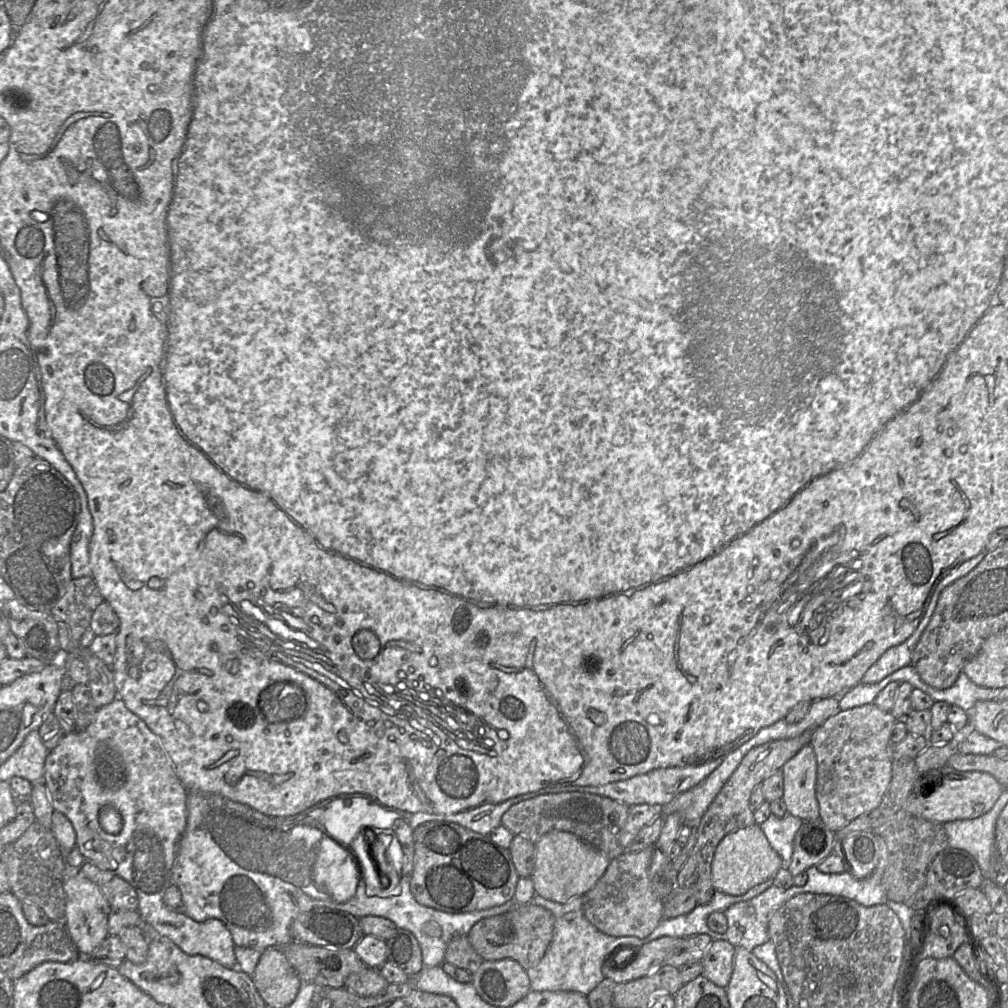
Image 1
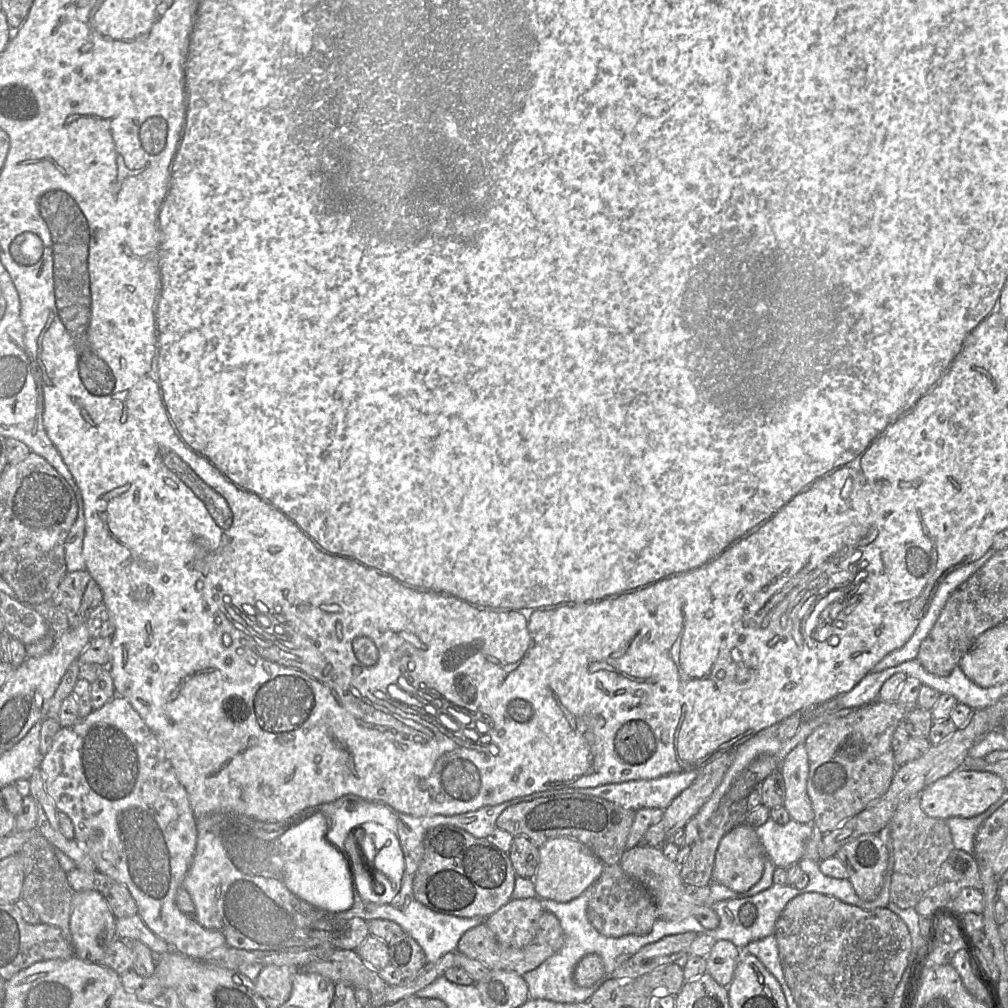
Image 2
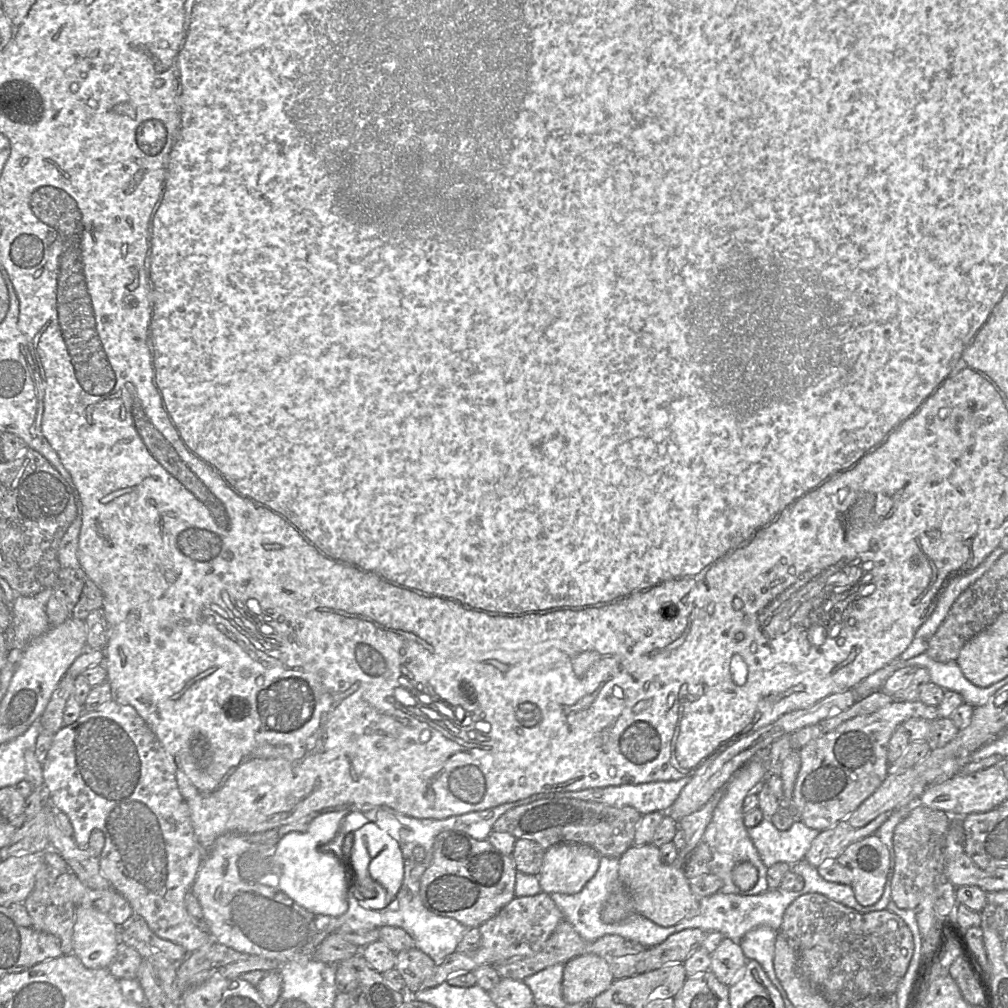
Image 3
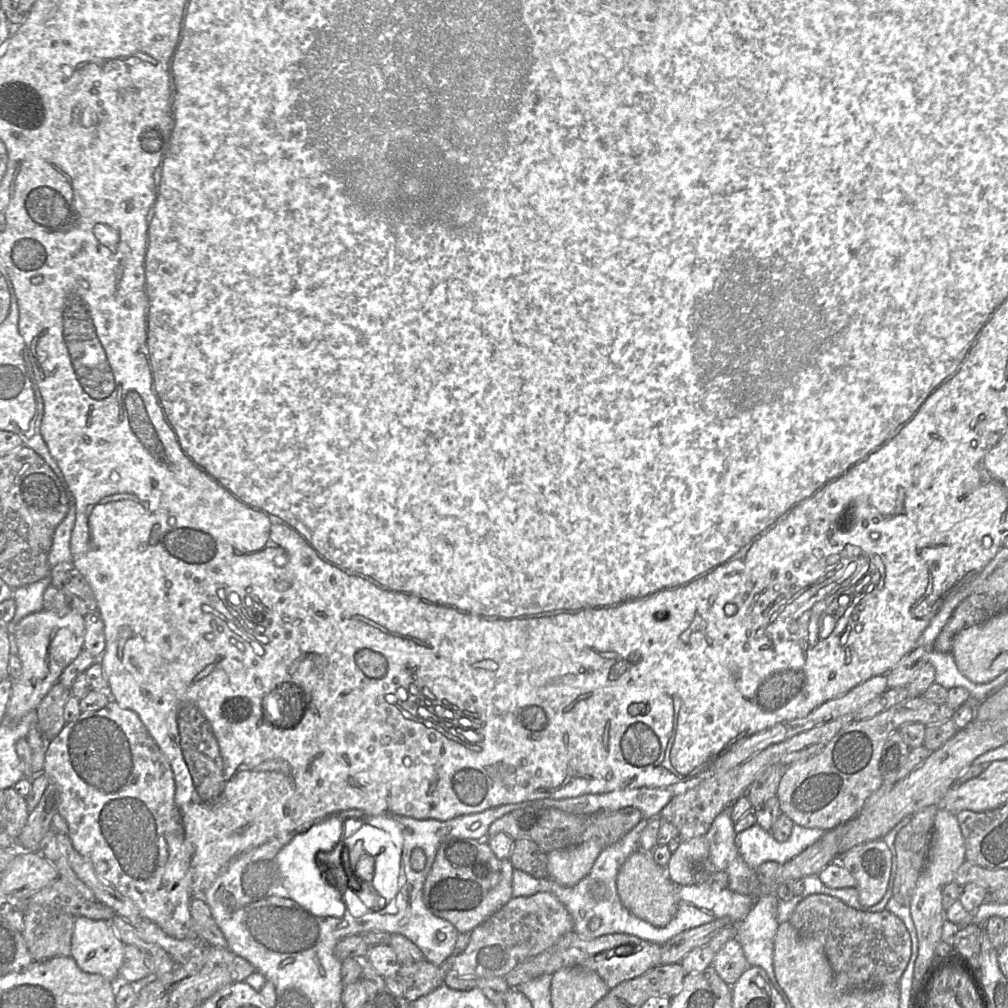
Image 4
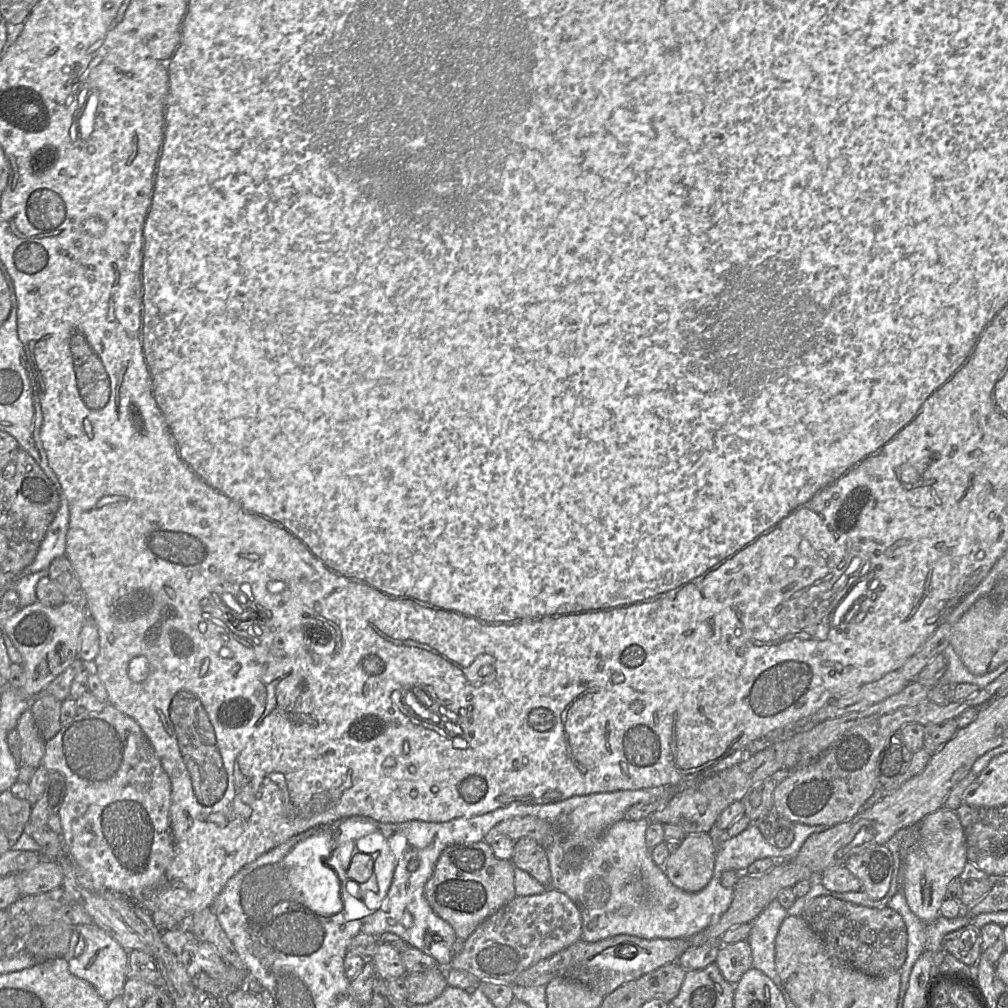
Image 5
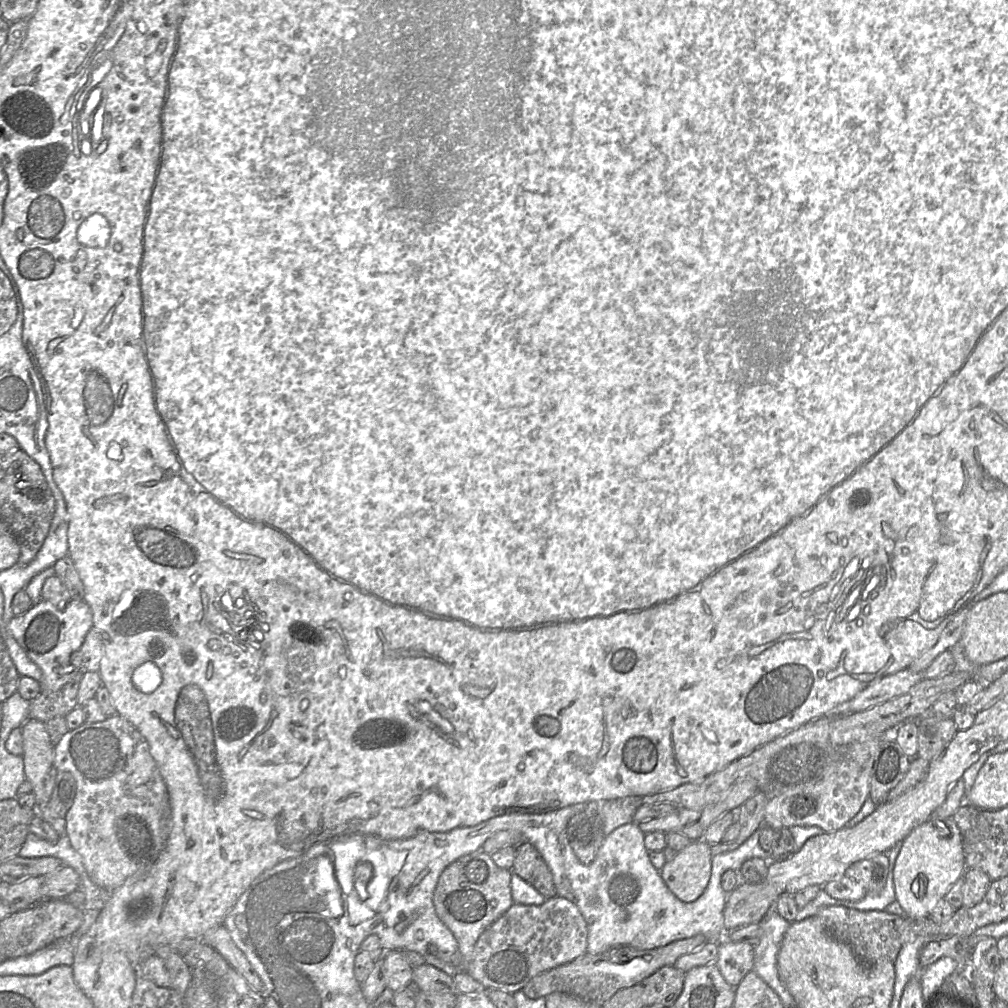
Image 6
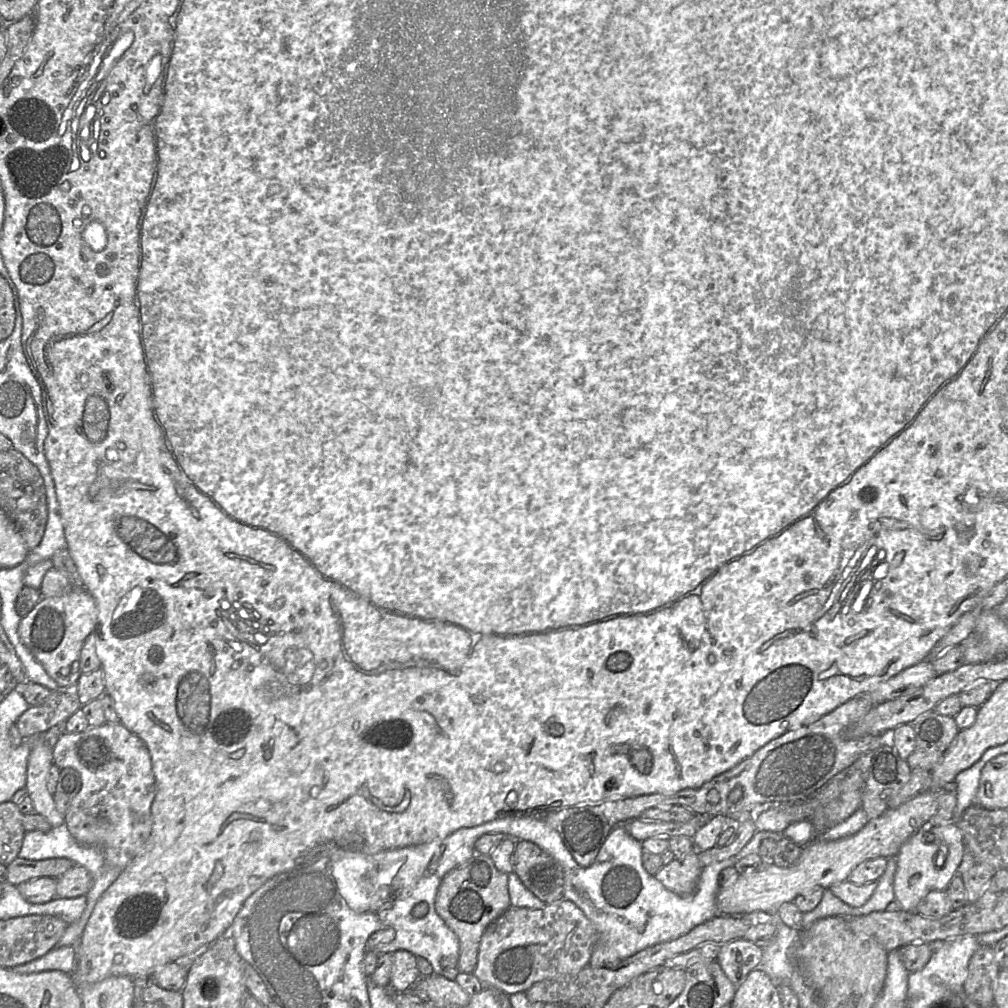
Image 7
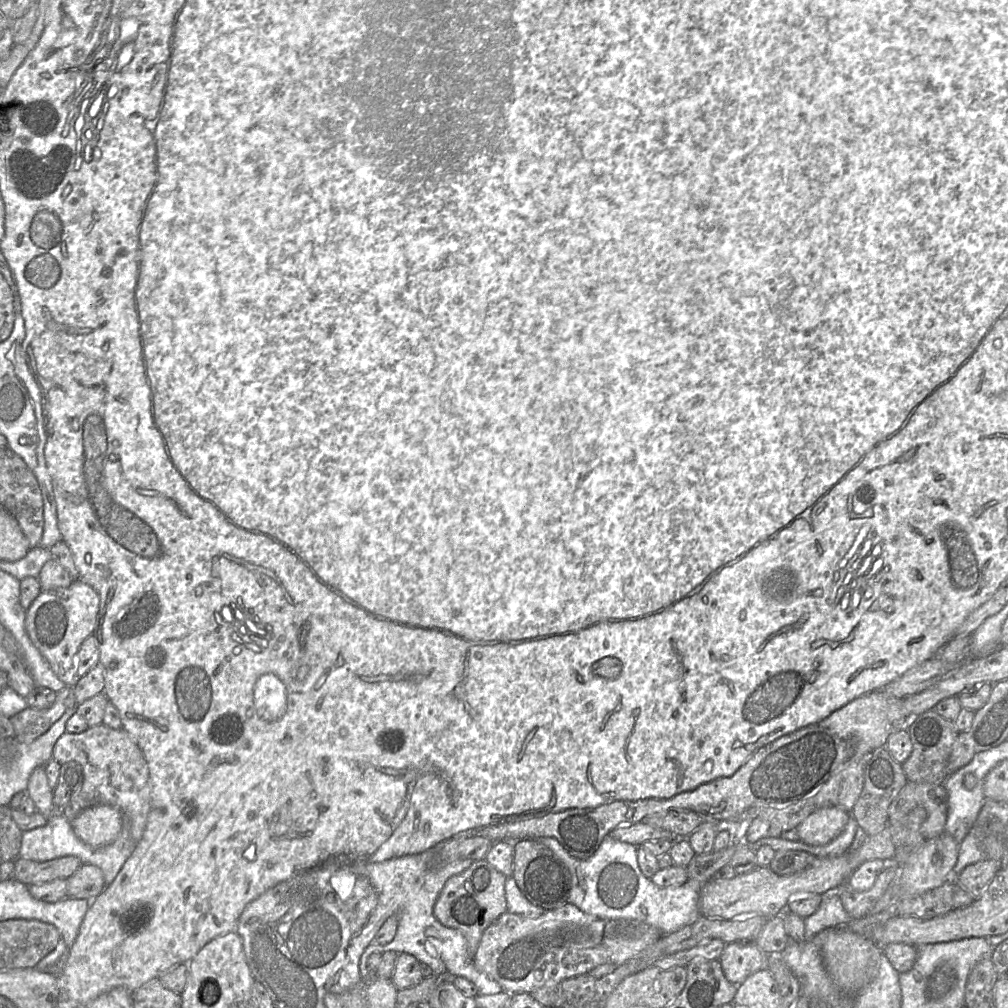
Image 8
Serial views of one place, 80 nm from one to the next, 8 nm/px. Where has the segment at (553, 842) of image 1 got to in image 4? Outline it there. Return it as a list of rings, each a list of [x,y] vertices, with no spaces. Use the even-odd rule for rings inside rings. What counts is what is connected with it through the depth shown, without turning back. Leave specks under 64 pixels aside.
[[[594,840],[547,853],[547,877],[562,886],[573,886],[591,870],[603,847]]]

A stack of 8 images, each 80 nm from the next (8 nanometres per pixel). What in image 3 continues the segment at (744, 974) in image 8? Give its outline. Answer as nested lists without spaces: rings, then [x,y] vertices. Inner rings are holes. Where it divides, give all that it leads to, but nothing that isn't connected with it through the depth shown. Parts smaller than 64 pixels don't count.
[[[724,938],[710,957],[710,971],[727,986],[735,982],[747,963],[740,943],[730,938]]]

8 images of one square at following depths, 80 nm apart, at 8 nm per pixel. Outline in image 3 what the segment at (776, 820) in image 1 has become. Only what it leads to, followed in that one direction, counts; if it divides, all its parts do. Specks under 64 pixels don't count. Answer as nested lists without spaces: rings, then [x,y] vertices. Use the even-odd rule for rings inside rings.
[[[763,819],[755,827],[748,828],[748,835],[768,868],[775,863],[793,866],[803,860],[819,833],[797,819],[786,831],[779,831],[771,819]]]

